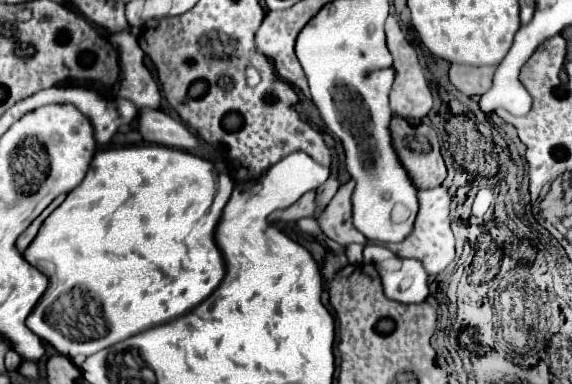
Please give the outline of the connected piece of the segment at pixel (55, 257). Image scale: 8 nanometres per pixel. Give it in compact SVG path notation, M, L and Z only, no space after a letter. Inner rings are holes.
M139 144L97 152L83 182L67 194L57 210L51 212L35 240L23 252L29 264L49 276L49 288L27 318L27 326L61 354L73 358L77 354L91 356L131 338L133 334L187 314L201 304L201 300L209 298L225 278L225 260L215 242L215 228L231 194L233 180L227 174L217 172L213 162L193 156L189 151L158 144ZM77 286L93 290L93 296L101 296L105 322L109 326L107 336L89 342L75 342L65 338L45 320L45 312L59 300L59 296Z

